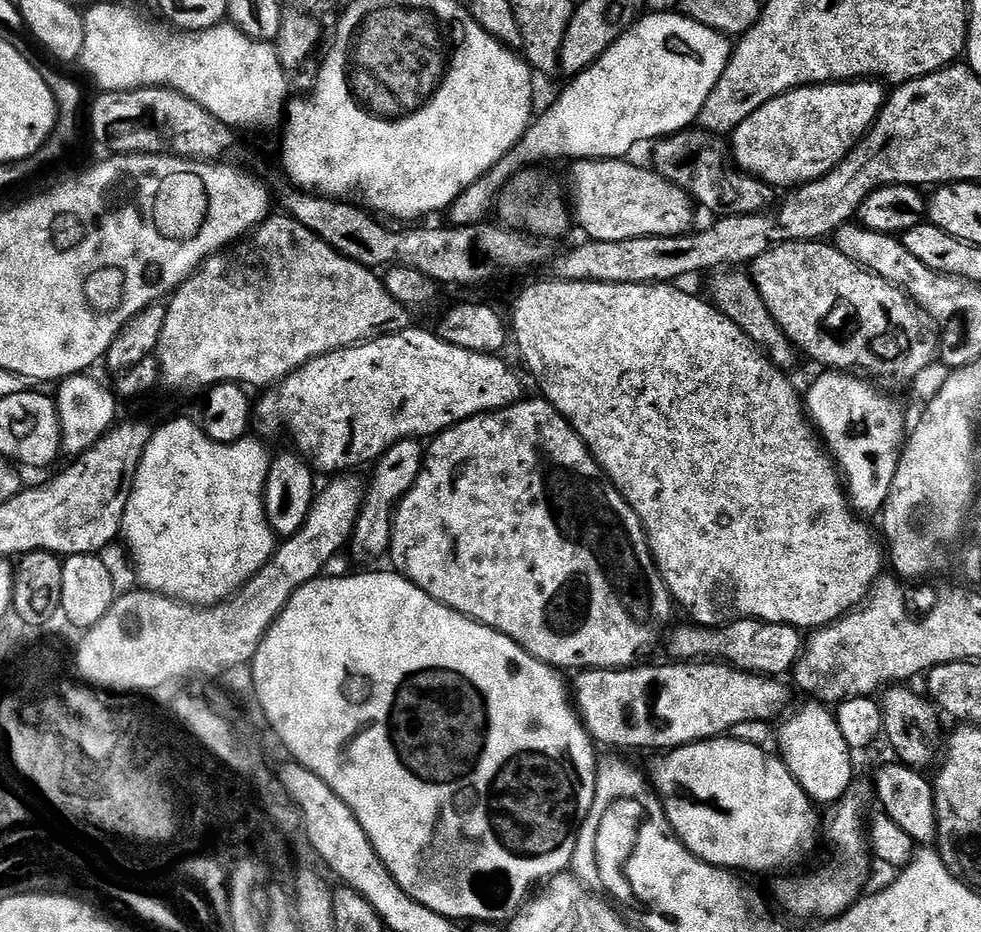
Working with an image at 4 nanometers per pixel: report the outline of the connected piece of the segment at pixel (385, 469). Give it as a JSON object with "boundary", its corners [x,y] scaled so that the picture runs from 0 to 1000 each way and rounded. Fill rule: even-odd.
{"boundary":[[[425,471],[406,472],[392,482],[380,499],[379,513],[375,515],[368,540],[366,556],[357,576],[358,595],[362,599],[383,599],[399,589],[400,553],[409,533],[416,528],[431,502],[432,481]],[[362,595],[362,597],[361,597]]]}

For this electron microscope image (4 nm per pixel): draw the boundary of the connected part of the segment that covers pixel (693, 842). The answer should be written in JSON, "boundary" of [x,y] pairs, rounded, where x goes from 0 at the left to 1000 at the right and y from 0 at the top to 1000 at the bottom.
{"boundary":[[[739,788],[734,789],[726,792],[725,794],[712,794],[707,798],[696,798],[693,803],[686,803],[684,805],[678,806],[676,809],[670,810],[673,811],[670,813],[669,817],[665,820],[665,835],[663,833],[663,841],[664,844],[667,847],[669,844],[668,853],[671,855],[671,858],[673,862],[675,862],[677,867],[677,873],[679,878],[682,880],[683,886],[686,888],[686,891],[689,893],[690,899],[693,900],[693,902],[698,906],[705,915],[710,918],[713,923],[719,923],[722,927],[728,928],[730,931],[736,931],[739,933],[752,933],[750,931],[756,931],[760,936],[791,936],[794,933],[794,931],[801,931],[805,927],[811,926],[815,917],[820,914],[820,909],[824,906],[824,900],[828,897],[828,887],[832,884],[832,876],[830,872],[828,872],[828,867],[830,868],[829,859],[824,857],[824,853],[820,851],[818,848],[818,843],[813,838],[811,838],[808,833],[805,830],[805,826],[801,821],[799,820],[798,815],[795,814],[794,810],[788,809],[787,811],[785,808],[783,808],[783,805],[780,805],[778,802],[775,802],[773,799],[766,798],[762,795],[756,795],[756,794],[749,794],[746,792],[745,789]]]}

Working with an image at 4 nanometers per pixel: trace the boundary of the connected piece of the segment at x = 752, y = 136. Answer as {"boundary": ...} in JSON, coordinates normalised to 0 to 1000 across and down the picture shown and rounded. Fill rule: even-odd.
{"boundary":[[[884,86],[824,91],[799,99],[771,118],[745,143],[747,175],[791,202],[807,202],[833,193],[866,161],[866,148],[860,144],[852,146],[854,142],[862,142],[860,137],[885,141],[892,133],[903,106],[900,94],[896,87]]]}

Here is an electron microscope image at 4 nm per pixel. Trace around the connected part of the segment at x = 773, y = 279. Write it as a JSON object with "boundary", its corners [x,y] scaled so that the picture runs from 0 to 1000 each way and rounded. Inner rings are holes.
{"boundary":[[[799,258],[796,262],[789,262],[767,279],[765,297],[781,326],[781,332],[803,361],[804,367],[833,392],[837,392],[840,386],[848,386],[848,396],[883,397],[889,406],[902,403],[905,408],[926,410],[930,408],[927,399],[938,403],[934,391],[955,385],[955,366],[953,369],[946,362],[946,356],[942,353],[943,340],[934,323],[895,294],[886,292],[884,288],[862,277],[862,273],[858,273],[847,261],[835,258]],[[893,378],[909,378],[909,382],[901,382],[897,386]]]}

